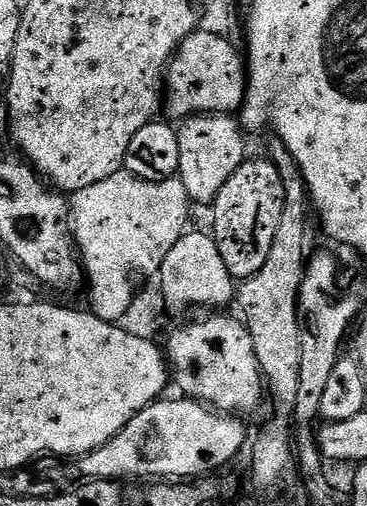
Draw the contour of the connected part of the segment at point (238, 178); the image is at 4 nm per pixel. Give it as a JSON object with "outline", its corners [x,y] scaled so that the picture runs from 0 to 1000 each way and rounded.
{"outline":[[[725,308],[676,310],[657,332],[624,348],[613,372],[591,379],[580,401],[580,468],[602,498],[602,514],[613,514],[613,530],[624,530],[632,549],[670,553],[722,530],[722,514],[733,514],[733,490],[744,490],[744,466],[755,466],[774,411],[777,364],[766,364],[766,340],[755,340]]]}

